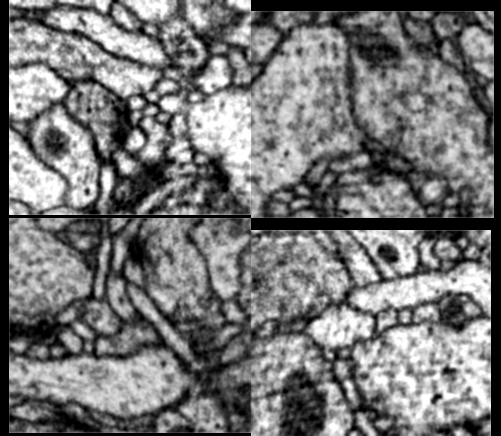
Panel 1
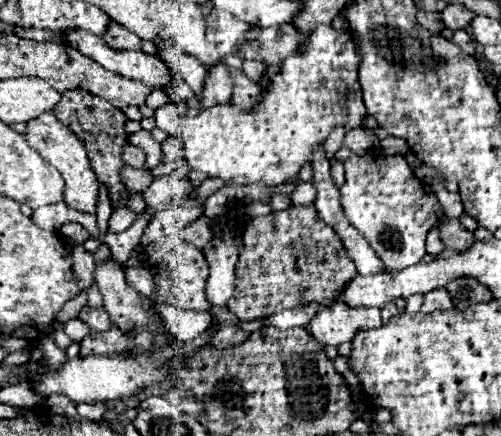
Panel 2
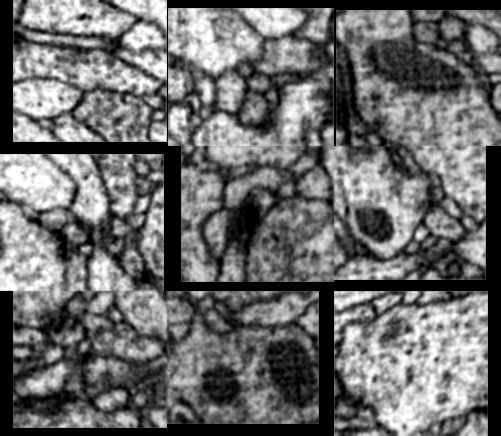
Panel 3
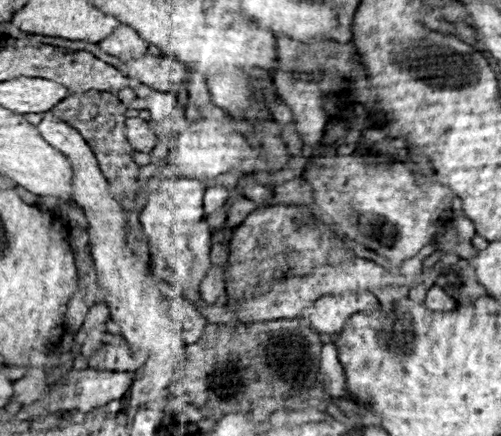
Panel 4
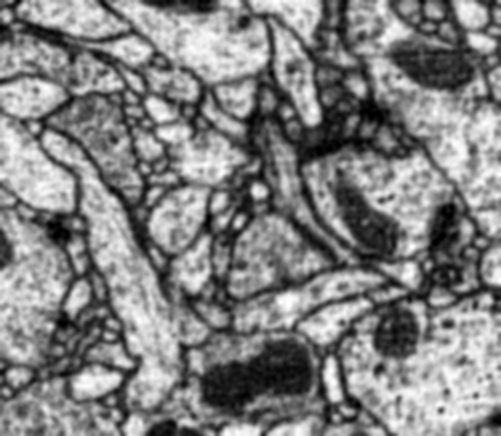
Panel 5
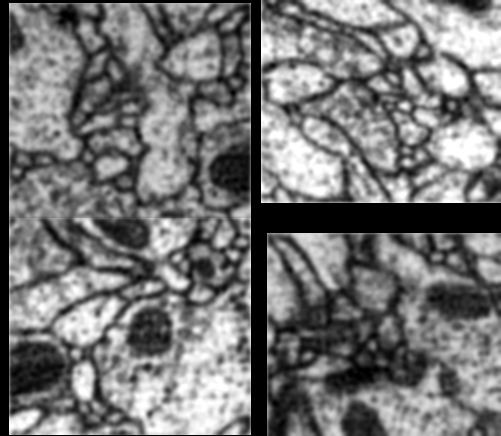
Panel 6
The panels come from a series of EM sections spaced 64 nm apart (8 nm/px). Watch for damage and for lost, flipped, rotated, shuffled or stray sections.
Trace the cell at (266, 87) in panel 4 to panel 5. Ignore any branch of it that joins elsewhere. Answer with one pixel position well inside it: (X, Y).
(268, 102)

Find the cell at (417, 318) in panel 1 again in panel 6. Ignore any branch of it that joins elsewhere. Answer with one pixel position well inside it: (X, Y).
(199, 295)

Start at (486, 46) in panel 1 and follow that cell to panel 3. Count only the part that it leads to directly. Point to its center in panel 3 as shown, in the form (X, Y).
(483, 40)

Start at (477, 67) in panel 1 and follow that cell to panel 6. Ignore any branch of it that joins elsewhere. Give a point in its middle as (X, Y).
(490, 271)

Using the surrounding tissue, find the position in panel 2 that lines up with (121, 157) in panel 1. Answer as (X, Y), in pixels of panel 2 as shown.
(117, 165)

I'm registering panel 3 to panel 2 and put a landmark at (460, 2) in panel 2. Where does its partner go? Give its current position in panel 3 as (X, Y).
(461, 15)

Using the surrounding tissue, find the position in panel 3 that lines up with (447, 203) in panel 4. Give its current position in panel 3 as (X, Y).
(429, 185)

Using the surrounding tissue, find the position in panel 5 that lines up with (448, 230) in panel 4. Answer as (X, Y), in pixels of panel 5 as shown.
(449, 228)

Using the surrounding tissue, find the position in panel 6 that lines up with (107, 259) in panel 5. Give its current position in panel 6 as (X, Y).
(116, 44)

